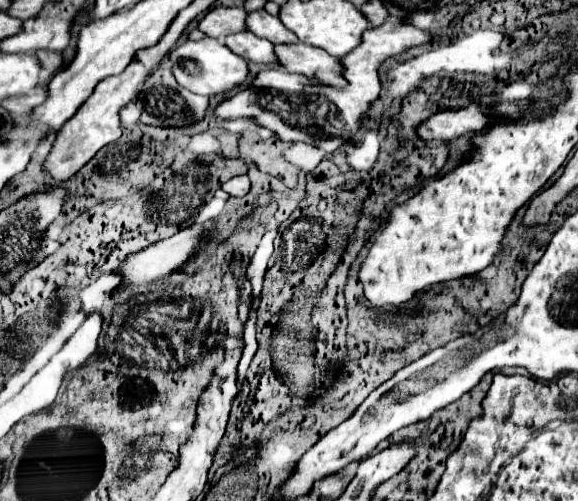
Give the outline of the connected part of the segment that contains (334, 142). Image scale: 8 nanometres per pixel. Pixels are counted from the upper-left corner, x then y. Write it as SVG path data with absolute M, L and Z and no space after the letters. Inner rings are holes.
M395 19L375 29L367 29L361 37L361 43L351 53L341 57L341 75L347 81L347 87L329 87L319 83L317 79L307 79L305 75L291 75L281 69L265 69L259 71L245 89L213 107L213 113L217 119L249 117L259 127L269 129L277 139L285 143L303 141L331 155L335 149L345 145L351 135L359 131L361 117L369 109L371 101L379 97L381 81L377 67L387 57L399 55L409 47L423 43L431 43L431 35L427 31L403 25L401 19ZM297 85L303 87L301 93L297 91ZM307 87L313 89L317 95L307 95Z

